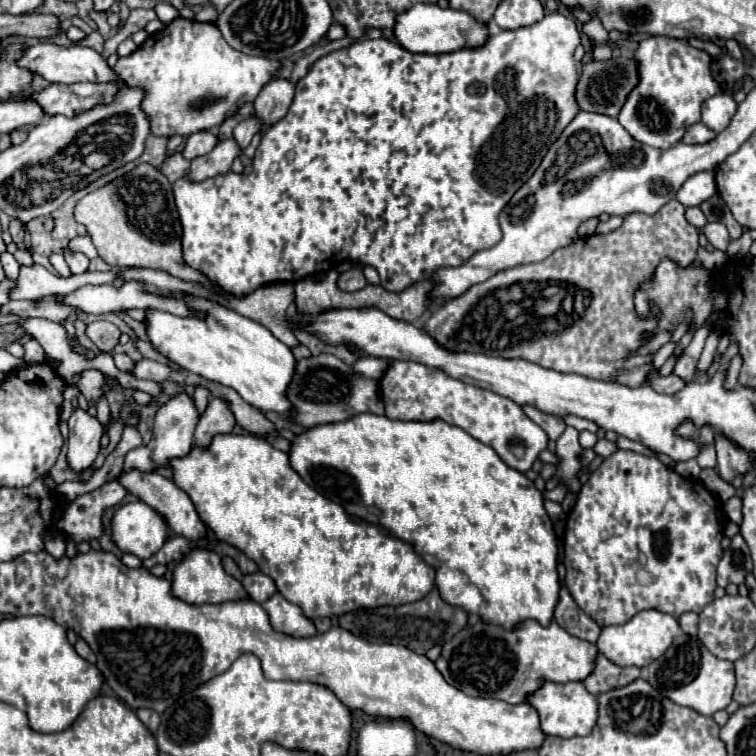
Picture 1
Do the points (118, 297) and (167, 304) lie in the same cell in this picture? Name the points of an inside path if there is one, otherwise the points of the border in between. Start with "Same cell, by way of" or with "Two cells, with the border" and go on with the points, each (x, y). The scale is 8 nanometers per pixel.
Same cell, by way of (143, 300)

